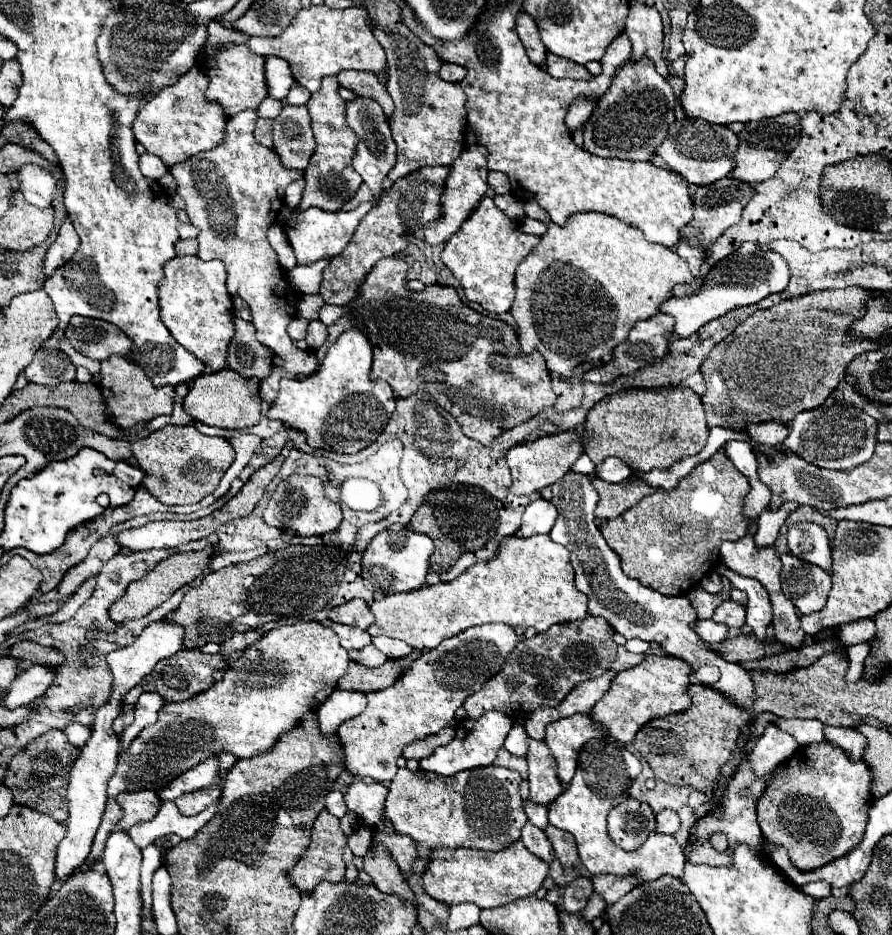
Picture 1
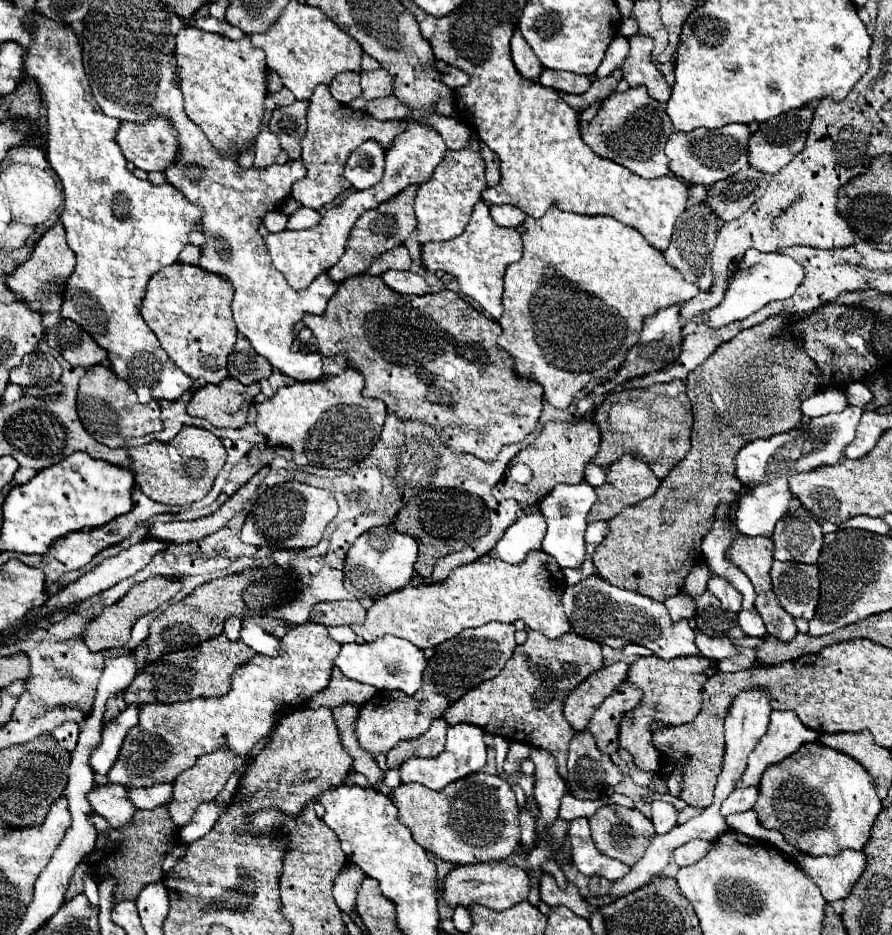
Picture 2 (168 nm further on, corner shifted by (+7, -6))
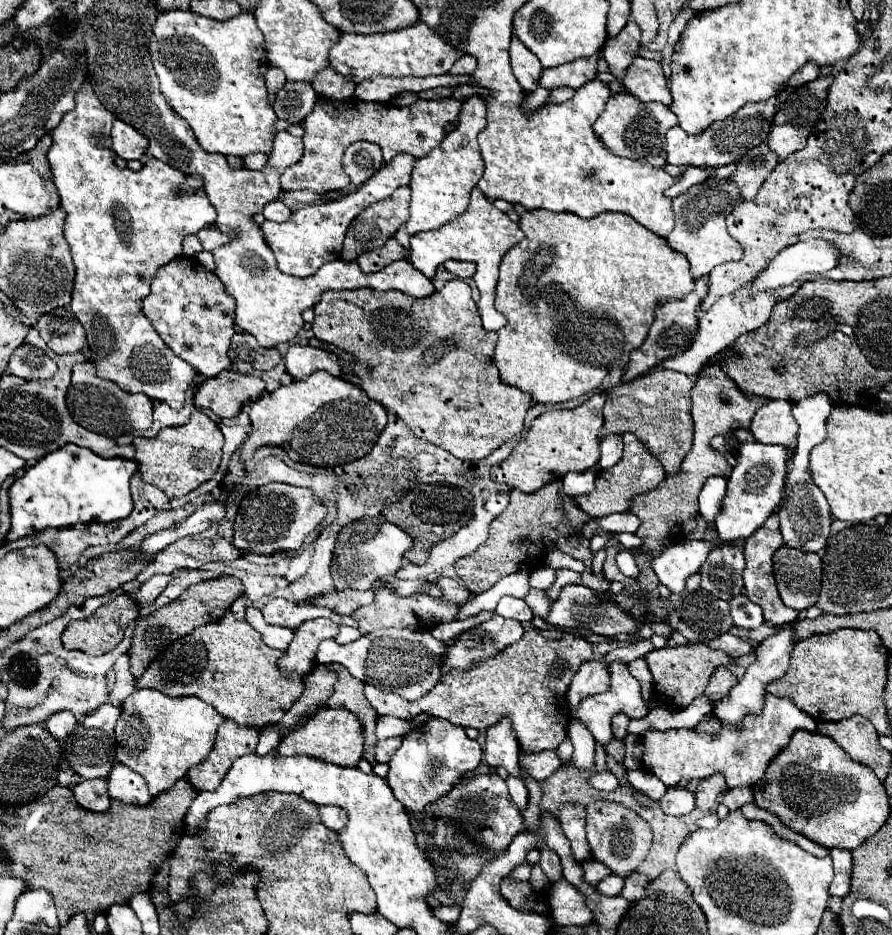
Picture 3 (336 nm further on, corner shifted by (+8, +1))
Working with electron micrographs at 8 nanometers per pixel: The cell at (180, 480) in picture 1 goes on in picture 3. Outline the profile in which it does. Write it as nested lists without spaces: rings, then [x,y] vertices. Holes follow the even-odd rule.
[[[194,410],[190,420],[182,426],[162,428],[154,438],[134,438],[136,464],[142,480],[154,484],[166,492],[166,496],[184,496],[210,480],[220,464],[224,436],[216,422],[212,422],[202,410]]]

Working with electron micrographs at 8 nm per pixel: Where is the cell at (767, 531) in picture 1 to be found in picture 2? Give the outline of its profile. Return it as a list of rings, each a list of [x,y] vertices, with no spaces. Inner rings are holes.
[[[847,405],[843,413],[815,417],[797,429],[747,443],[737,455],[737,477],[743,485],[749,487],[749,493],[739,499],[737,529],[751,537],[771,537],[775,523],[789,513],[789,473],[803,473],[807,469],[841,463],[845,459],[845,447],[855,439],[855,429],[861,415],[861,407]]]

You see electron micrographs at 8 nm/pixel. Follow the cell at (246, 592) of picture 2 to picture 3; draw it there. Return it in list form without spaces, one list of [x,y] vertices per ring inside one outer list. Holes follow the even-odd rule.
[[[220,576],[220,578],[214,578],[214,580],[206,580],[206,582],[200,582],[200,584],[194,584],[188,588],[188,598],[186,600],[176,600],[156,612],[152,612],[150,616],[138,620],[136,628],[134,628],[134,636],[132,636],[132,646],[128,650],[128,656],[130,656],[130,672],[134,678],[140,678],[142,672],[148,668],[148,664],[152,662],[156,650],[158,650],[158,644],[168,644],[172,640],[178,640],[182,638],[184,634],[192,632],[194,628],[202,626],[202,624],[208,624],[208,622],[214,622],[214,620],[220,620],[222,618],[222,612],[230,608],[230,604],[244,594],[244,586],[238,578],[234,576]]]

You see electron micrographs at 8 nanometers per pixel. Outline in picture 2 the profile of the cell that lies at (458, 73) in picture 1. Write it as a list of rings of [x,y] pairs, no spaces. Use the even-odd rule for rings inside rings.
[[[449,67],[447,71],[443,71],[443,73],[441,73],[441,81],[443,81],[447,87],[451,87],[451,89],[455,91],[455,89],[463,87],[463,85],[469,81],[469,75],[467,75],[467,73],[463,73],[461,69]]]

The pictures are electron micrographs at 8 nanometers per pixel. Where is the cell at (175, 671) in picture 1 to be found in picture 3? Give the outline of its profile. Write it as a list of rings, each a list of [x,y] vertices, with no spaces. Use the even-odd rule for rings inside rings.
[[[226,610],[224,618],[220,618],[218,622],[198,626],[194,628],[194,632],[172,642],[170,648],[164,650],[164,654],[160,654],[136,680],[136,688],[154,688],[164,692],[166,696],[198,696],[206,704],[214,706],[222,716],[238,724],[264,728],[268,724],[280,722],[304,690],[304,682],[300,676],[286,674],[278,668],[278,660],[282,656],[284,652],[268,648],[262,642],[260,634],[246,620],[236,620],[236,616],[230,610]]]

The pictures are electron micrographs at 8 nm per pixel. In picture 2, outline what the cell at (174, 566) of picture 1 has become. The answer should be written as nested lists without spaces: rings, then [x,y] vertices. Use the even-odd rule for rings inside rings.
[[[151,577],[143,583],[133,585],[123,599],[119,599],[117,603],[109,605],[103,609],[103,613],[93,619],[87,627],[85,633],[85,643],[93,647],[93,651],[101,651],[101,649],[111,649],[111,647],[123,647],[129,637],[131,637],[131,627],[135,625],[135,621],[147,613],[151,613],[153,609],[157,609],[161,603],[169,601],[171,597],[175,597],[181,591],[181,581],[175,577]]]

